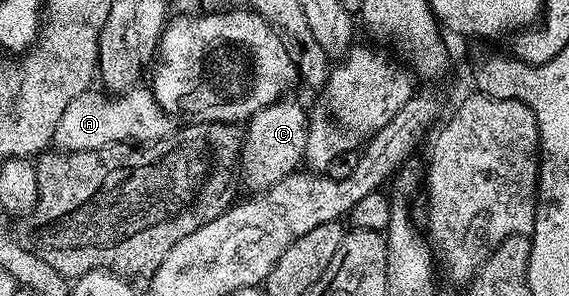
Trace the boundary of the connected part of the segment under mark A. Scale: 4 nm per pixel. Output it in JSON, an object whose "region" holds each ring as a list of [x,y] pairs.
{"region":[[[137,86],[113,96],[102,94],[89,88],[86,93],[82,93],[70,102],[58,122],[58,127],[55,128],[53,145],[59,151],[68,153],[97,150],[120,142],[147,144],[157,142],[173,133],[173,117],[157,104],[151,89]]]}

